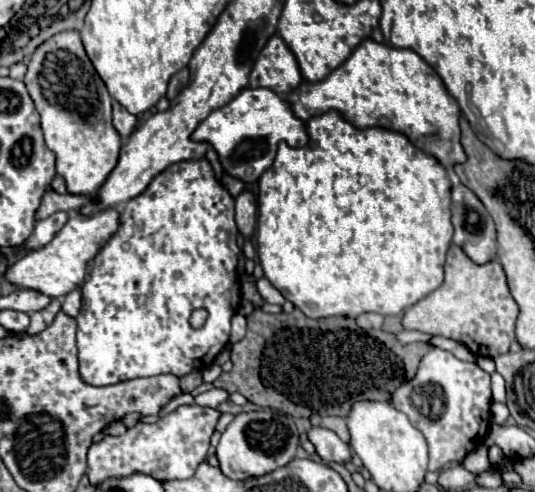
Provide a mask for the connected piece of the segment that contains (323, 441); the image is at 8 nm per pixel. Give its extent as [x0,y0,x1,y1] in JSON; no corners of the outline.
[308,428,352,464]

